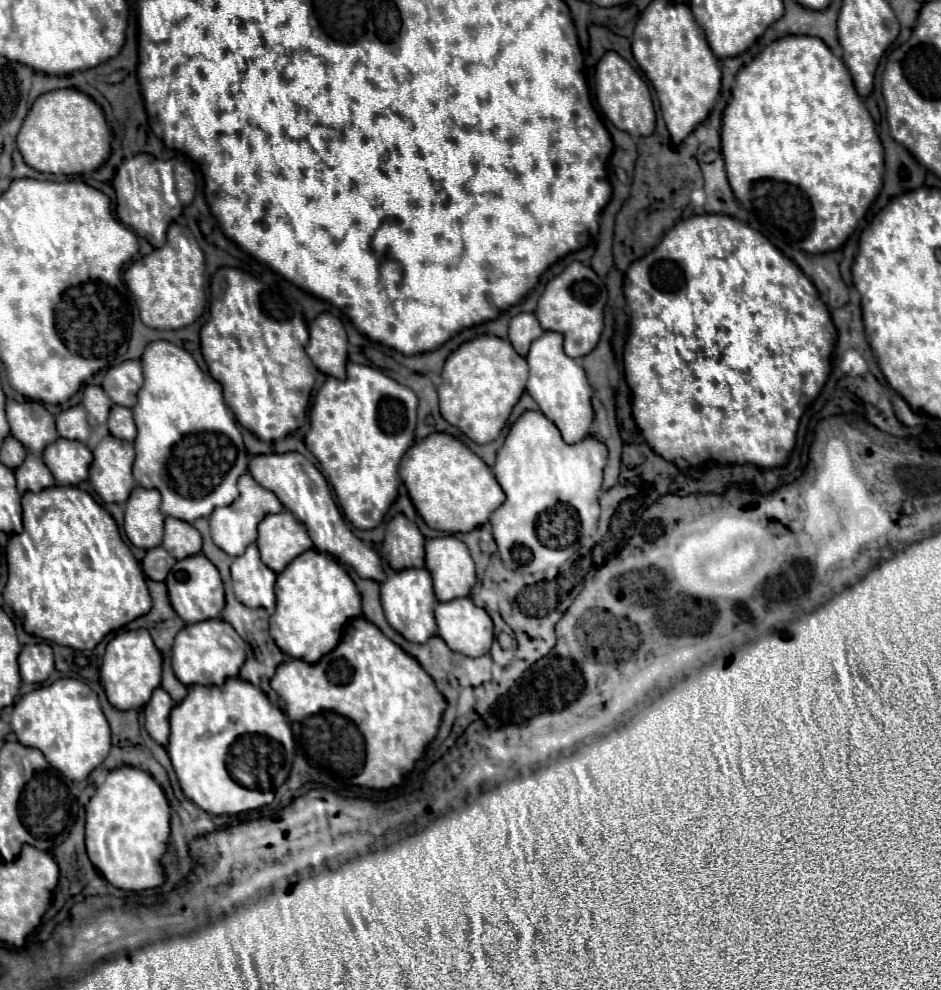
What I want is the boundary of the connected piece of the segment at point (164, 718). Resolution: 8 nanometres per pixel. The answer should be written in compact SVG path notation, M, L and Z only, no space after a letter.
M157 688L149 700L149 704L145 706L145 728L149 732L149 736L161 744L161 746L167 746L169 742L169 714L171 714L171 708L173 708L173 700L171 696L163 690L163 688Z

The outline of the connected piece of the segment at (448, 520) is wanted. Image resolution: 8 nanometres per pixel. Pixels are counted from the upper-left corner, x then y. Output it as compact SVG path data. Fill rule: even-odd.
M435 432L423 440L417 440L403 456L399 474L419 516L425 520L429 528L441 532L467 532L467 528L479 528L489 520L491 512L503 504L503 490L491 474L491 470L487 468L487 464L477 454L473 454L461 440L443 432Z

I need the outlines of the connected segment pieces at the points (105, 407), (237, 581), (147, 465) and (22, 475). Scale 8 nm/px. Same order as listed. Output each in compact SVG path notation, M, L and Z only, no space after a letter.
M89 384L83 392L83 406L89 416L91 426L103 426L107 422L107 414L113 406L113 402L107 398L105 390L101 386Z
M255 544L247 546L245 554L235 558L231 564L233 590L239 602L249 608L265 608L275 612L275 578L277 574L269 570L261 558Z
M151 342L141 356L141 364L145 384L137 394L137 404L133 406L133 418L137 424L137 458L133 464L133 476L137 484L159 490L163 514L185 522L209 516L219 506L229 506L239 496L237 478L247 472L249 460L235 416L223 402L221 384L203 372L185 348L171 342Z
M27 454L23 466L19 466L19 470L15 470L17 476L17 486L19 492L39 492L43 488L55 486L55 478L51 476L51 472L47 470L47 466L43 466L43 460L35 454Z

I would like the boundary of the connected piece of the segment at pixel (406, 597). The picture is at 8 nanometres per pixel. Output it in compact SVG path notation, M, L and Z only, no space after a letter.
M409 568L409 570L393 572L381 584L381 604L383 604L383 612L387 614L387 622L391 622L391 626L399 634L403 634L403 638L407 638L409 642L423 644L431 636L435 636L435 632L437 632L435 616L433 616L435 602L437 602L437 598L433 592L431 576L425 568Z

